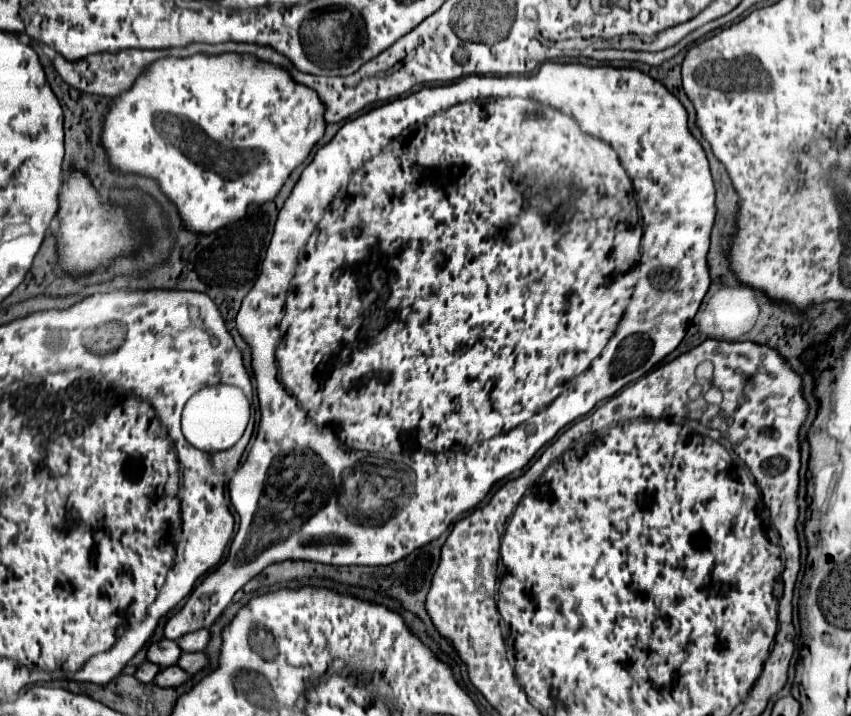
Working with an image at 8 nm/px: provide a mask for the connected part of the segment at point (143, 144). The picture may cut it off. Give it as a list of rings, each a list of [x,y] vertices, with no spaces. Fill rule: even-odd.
[[[195,54],[151,64],[129,92],[113,100],[101,138],[111,166],[155,178],[177,204],[189,230],[209,234],[243,218],[249,204],[263,204],[277,196],[291,172],[291,162],[297,168],[323,136],[325,122],[321,116],[323,104],[317,94],[289,80],[289,74],[277,66],[237,54]],[[281,164],[289,168],[281,172]]]

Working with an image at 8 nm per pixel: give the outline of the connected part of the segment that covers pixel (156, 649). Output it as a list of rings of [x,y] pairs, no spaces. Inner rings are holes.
[[[159,640],[153,642],[147,650],[147,660],[165,668],[165,666],[173,666],[177,662],[177,656],[181,656],[181,650],[177,650],[177,642],[171,640]]]

